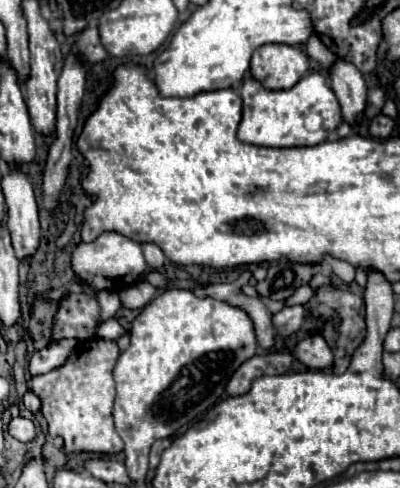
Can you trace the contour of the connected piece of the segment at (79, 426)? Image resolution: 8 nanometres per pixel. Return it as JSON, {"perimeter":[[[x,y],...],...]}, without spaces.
{"perimeter":[[[100,337],[86,339],[78,343],[62,367],[28,381],[28,387],[42,399],[42,415],[48,423],[48,433],[64,439],[66,453],[120,453],[124,449],[112,419],[116,393],[112,369],[118,355],[116,341],[104,341]]]}

